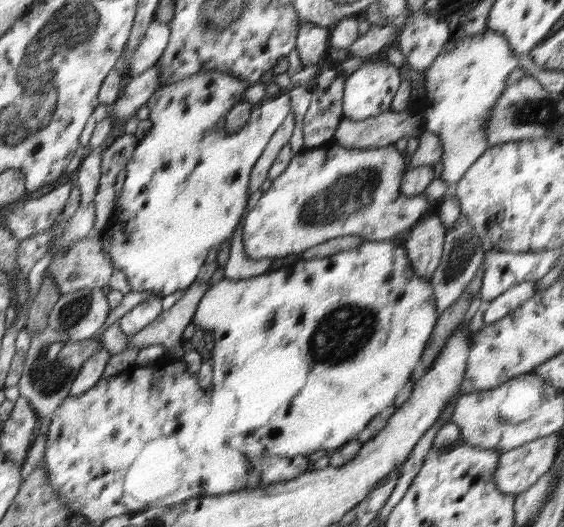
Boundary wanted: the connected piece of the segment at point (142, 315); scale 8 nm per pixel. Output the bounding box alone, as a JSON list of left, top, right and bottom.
[119,296,162,336]

